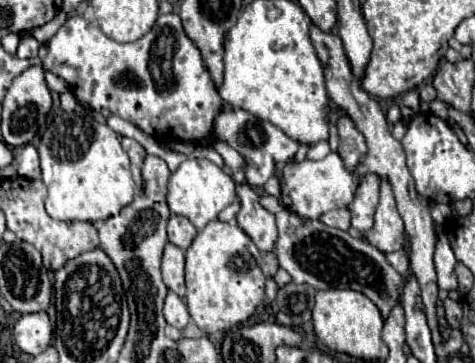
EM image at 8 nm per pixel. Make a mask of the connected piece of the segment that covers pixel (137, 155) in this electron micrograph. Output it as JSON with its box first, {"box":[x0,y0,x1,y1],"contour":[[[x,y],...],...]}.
{"box":[121,137,147,191],"contour":[[[123,137],[121,143],[123,143],[125,153],[131,159],[131,173],[133,173],[135,187],[137,187],[137,191],[141,191],[141,167],[143,167],[143,161],[147,157],[147,151],[135,139],[129,139],[129,137]]]}

